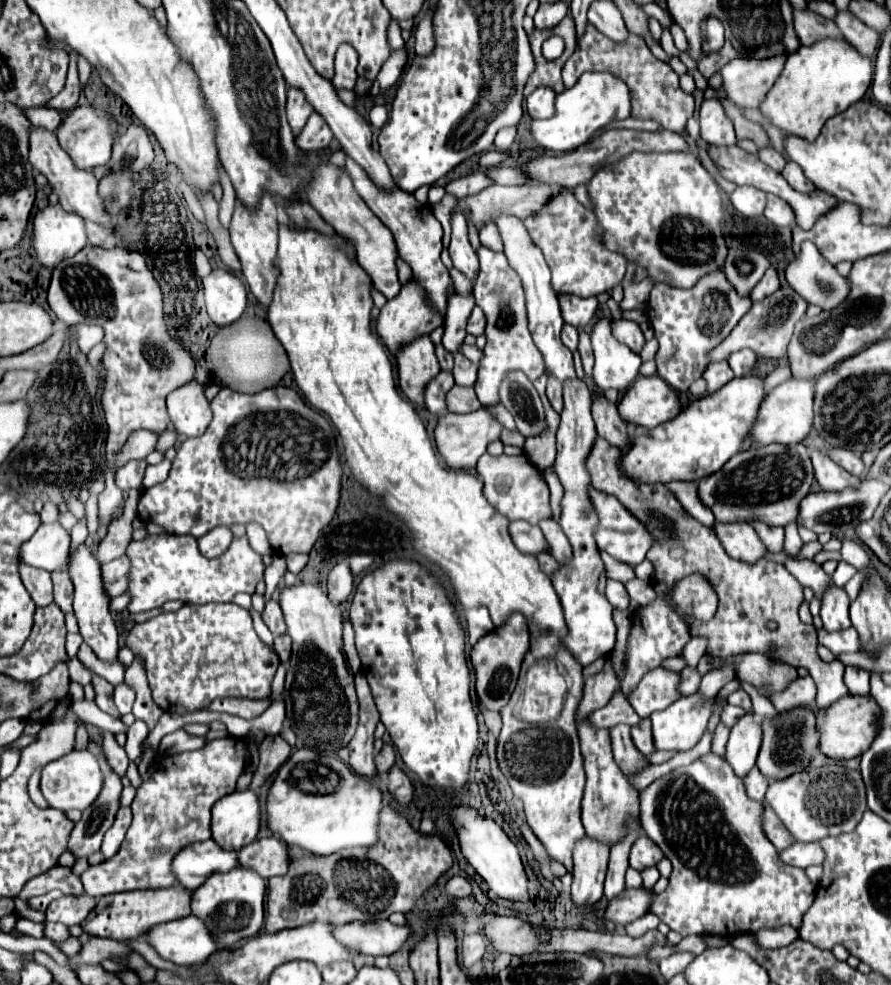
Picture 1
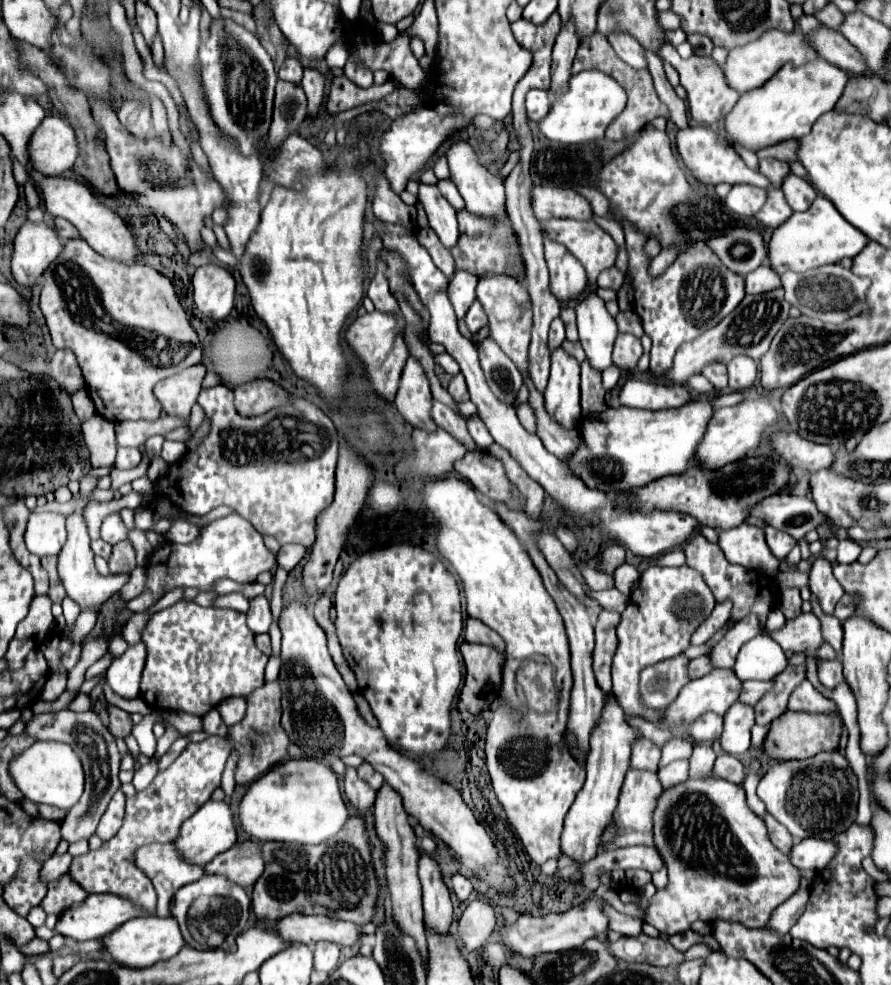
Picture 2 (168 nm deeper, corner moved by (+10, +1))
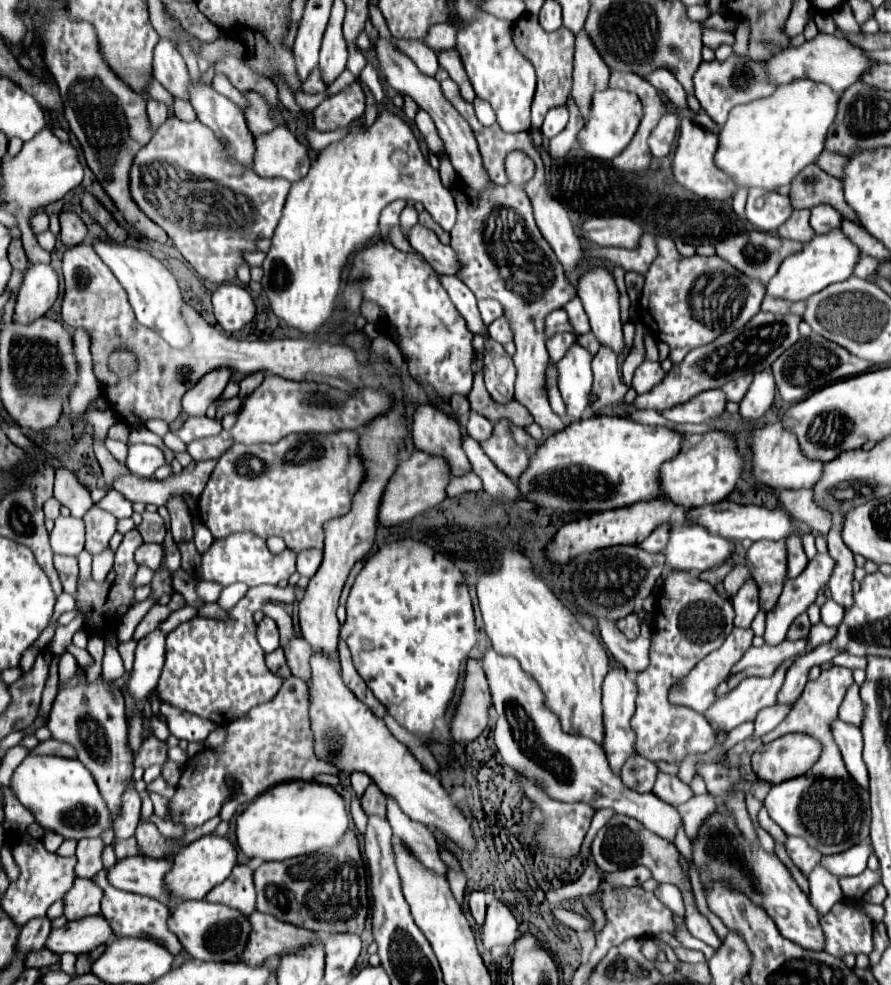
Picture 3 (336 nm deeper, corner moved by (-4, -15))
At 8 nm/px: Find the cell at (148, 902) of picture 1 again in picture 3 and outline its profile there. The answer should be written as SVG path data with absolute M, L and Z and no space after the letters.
M98 914L98 916L88 916L82 920L68 922L60 930L52 930L46 948L50 948L56 954L72 952L78 956L78 954L88 954L102 944L108 944L112 938L114 932L110 924L102 914Z

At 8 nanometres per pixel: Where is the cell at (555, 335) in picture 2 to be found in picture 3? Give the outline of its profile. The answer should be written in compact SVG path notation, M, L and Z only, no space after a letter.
M562 332L558 336L552 336L546 340L546 348L548 348L548 354L550 354L550 360L558 362L562 360L562 356L570 350L570 346L576 344L576 336L572 332Z

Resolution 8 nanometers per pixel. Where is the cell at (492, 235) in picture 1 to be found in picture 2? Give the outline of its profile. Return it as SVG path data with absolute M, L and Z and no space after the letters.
M439 180L437 184L440 193L458 210L465 208L465 202L456 185L450 180Z

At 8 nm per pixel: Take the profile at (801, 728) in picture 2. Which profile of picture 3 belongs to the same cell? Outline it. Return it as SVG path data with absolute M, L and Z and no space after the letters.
M786 734L770 744L764 744L752 756L752 768L758 778L778 784L788 778L806 774L820 758L822 744L814 736Z

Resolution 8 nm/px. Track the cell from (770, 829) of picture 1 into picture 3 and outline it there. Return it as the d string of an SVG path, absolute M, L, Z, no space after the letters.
M788 836L788 838L786 838L786 852L788 852L790 860L794 862L794 866L796 866L798 870L802 870L804 874L810 874L812 868L814 868L814 866L820 862L820 858L822 858L820 852L816 852L814 848L810 848L810 846L806 844L806 840L794 838L794 836Z

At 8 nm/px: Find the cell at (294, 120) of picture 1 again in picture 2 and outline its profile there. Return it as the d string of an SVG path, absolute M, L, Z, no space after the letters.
M288 56L282 62L280 70L278 70L278 78L288 80L288 82L294 82L294 84L300 84L300 80L302 80L302 68L304 66L302 66L302 62L296 56Z

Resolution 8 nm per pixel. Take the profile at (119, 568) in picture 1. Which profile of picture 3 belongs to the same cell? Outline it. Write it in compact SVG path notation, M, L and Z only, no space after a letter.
M142 544L136 550L136 564L138 566L148 566L150 570L158 570L160 562L162 562L162 546L160 544Z

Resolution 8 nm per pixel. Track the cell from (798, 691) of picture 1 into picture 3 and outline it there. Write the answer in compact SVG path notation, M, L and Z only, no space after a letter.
M836 718L830 728L832 728L834 740L836 740L836 744L838 744L842 756L844 756L844 762L846 762L846 768L848 768L850 776L860 786L868 788L868 772L866 772L866 764L862 760L864 740L862 740L860 728L854 726L854 724L846 724L840 718Z

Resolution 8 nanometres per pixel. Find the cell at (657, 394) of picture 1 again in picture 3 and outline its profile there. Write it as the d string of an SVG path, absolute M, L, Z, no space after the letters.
M708 390L684 404L662 410L660 416L664 416L670 422L676 422L676 424L700 424L700 422L720 416L724 412L724 404L726 404L724 392Z

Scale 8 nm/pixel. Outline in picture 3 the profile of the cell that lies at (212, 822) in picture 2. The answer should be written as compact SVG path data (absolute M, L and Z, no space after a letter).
M216 832L206 834L202 838L198 838L196 842L184 846L178 856L174 856L172 862L172 870L166 876L166 884L170 888L170 892L174 896L178 896L180 900L200 900L204 898L216 884L224 882L232 868L238 864L236 860L236 846L226 838L226 836L218 836Z

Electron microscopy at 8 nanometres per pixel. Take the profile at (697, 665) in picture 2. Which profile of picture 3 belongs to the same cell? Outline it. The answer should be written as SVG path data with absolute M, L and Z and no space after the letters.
M800 638L800 640L784 640L778 646L764 644L760 648L754 648L754 646L748 648L746 654L730 670L730 676L722 684L718 684L716 694L722 696L730 692L748 676L772 676L778 670L778 664L798 658L800 654L806 652L806 646L808 646L808 640Z

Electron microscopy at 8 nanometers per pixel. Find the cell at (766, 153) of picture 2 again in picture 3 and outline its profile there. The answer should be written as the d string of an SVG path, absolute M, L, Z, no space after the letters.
M824 150L822 156L820 156L816 162L818 162L818 166L820 166L822 170L826 170L826 174L838 176L838 174L842 174L842 162L846 162L846 156Z

